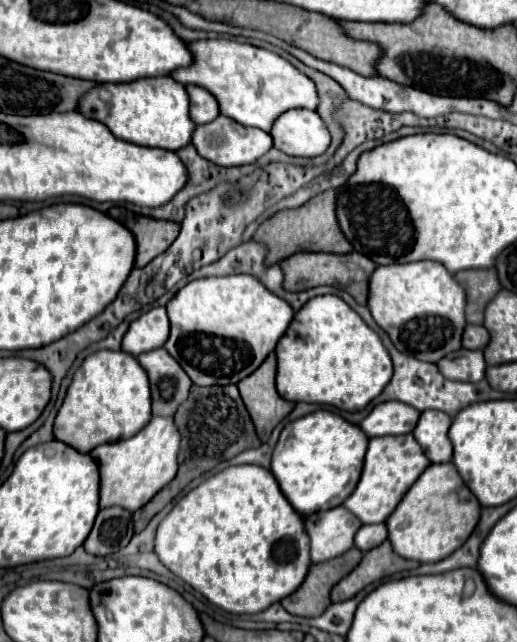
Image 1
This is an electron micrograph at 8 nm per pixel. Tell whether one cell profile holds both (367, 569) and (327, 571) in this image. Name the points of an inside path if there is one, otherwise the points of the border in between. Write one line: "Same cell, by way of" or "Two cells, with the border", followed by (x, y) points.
Two cells, with the border (333, 603), (331, 599), (332, 588), (358, 566), (363, 558), (363, 553)

